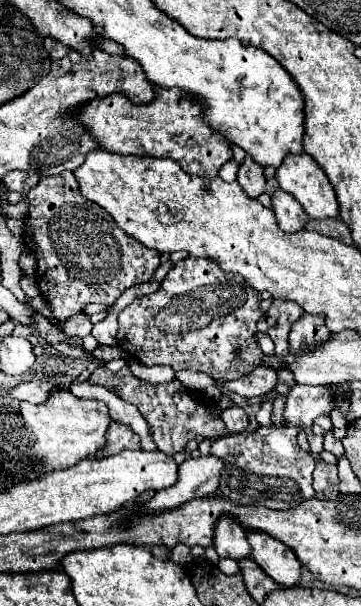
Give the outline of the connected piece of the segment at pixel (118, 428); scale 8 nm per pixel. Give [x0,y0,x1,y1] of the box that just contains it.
[95,420,141,458]

